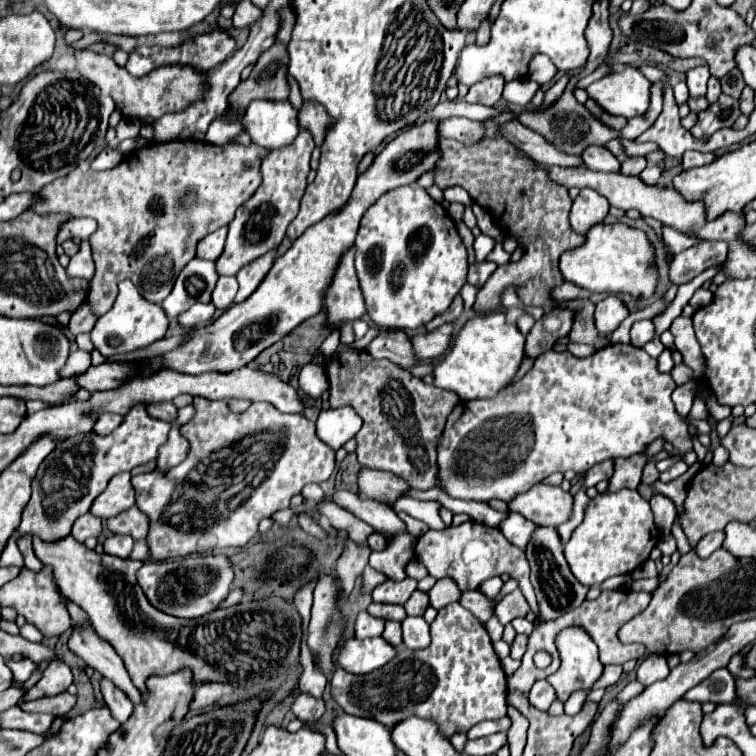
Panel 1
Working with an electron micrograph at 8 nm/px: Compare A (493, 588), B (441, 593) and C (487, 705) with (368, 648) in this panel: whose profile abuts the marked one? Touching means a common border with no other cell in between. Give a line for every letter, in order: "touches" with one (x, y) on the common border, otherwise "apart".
A: apart
B: apart
C: touches (367, 672)

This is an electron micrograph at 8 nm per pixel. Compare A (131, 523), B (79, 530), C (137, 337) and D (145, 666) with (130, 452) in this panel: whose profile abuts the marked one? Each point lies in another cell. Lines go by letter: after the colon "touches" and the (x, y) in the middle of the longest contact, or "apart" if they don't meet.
A: apart
B: touches (76, 519)
C: apart
D: touches (51, 541)

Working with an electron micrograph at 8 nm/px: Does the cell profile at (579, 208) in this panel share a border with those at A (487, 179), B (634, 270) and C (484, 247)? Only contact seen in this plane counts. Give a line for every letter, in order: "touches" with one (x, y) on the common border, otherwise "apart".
A: touches (570, 223)
B: touches (593, 226)
C: apart

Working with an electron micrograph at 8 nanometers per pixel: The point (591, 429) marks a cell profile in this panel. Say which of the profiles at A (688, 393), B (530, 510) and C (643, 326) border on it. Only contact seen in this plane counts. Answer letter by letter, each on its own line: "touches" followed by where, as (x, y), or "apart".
A: touches (674, 404)
B: touches (526, 491)
C: touches (636, 346)

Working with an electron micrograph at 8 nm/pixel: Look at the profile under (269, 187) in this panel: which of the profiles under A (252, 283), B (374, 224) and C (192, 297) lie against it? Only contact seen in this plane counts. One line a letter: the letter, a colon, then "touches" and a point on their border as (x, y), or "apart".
A: touches (256, 258)
B: apart
C: touches (216, 269)

